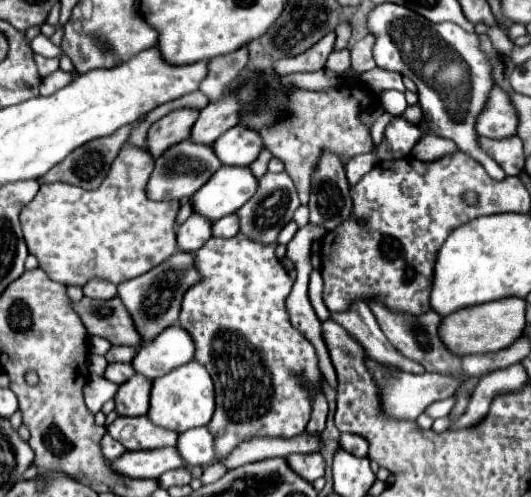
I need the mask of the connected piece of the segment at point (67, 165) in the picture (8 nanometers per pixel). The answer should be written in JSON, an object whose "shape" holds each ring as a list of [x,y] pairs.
{"shape":[[[126,125],[112,133],[112,137],[100,137],[88,145],[82,145],[76,153],[70,153],[64,161],[60,161],[60,165],[54,165],[44,177],[38,177],[38,183],[60,181],[82,189],[96,189],[104,181],[132,127],[134,125]]]}

